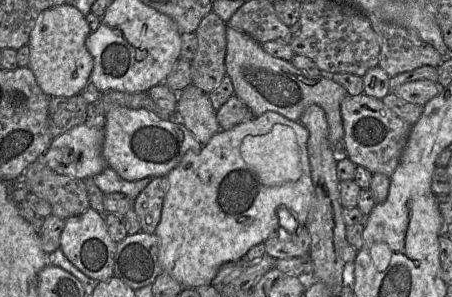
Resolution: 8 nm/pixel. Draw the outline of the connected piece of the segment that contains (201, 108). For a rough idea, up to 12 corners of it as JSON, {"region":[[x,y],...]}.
{"region":[[178,93],[178,119],[204,146],[221,130],[208,94]]}

